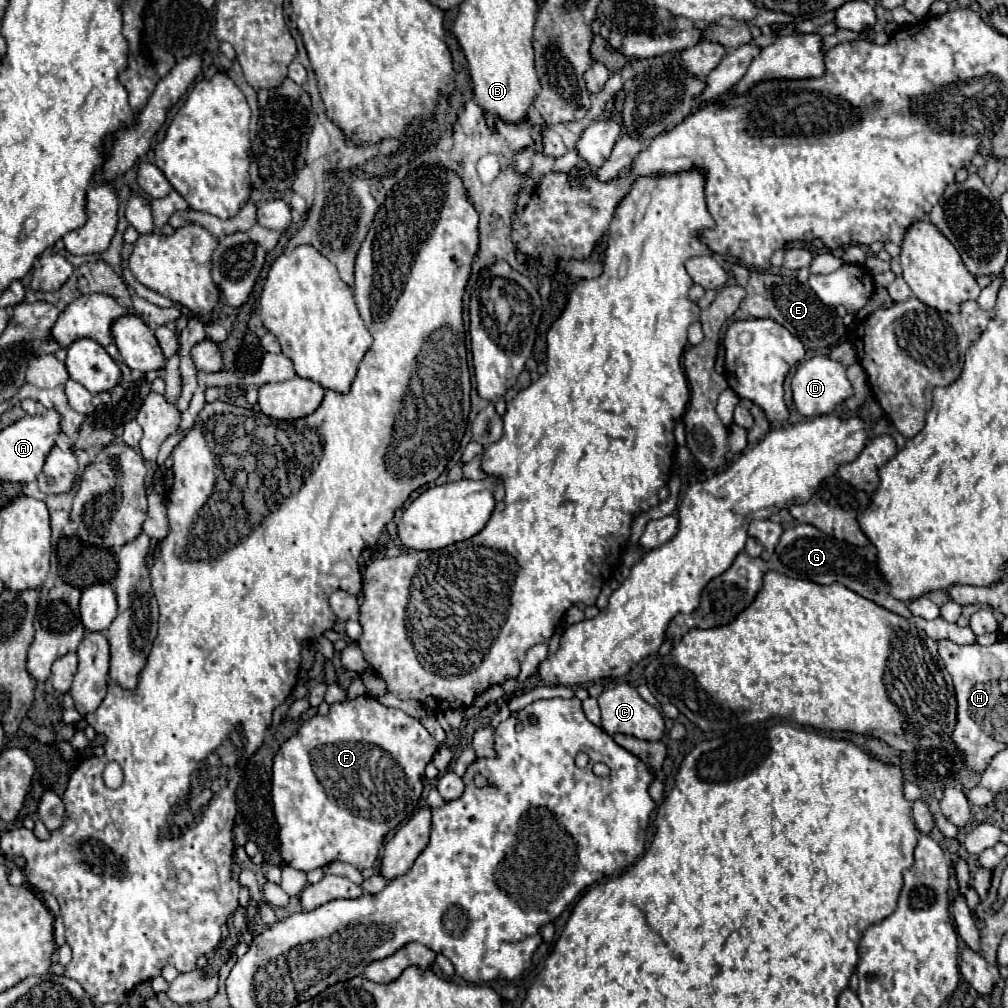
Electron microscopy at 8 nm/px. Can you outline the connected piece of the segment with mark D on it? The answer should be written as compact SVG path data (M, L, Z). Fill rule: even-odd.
M811 357L807 361L801 361L791 379L791 389L793 389L795 407L805 417L833 413L837 405L841 405L845 399L853 395L853 387L845 375L845 367L839 361L833 361L829 357Z

